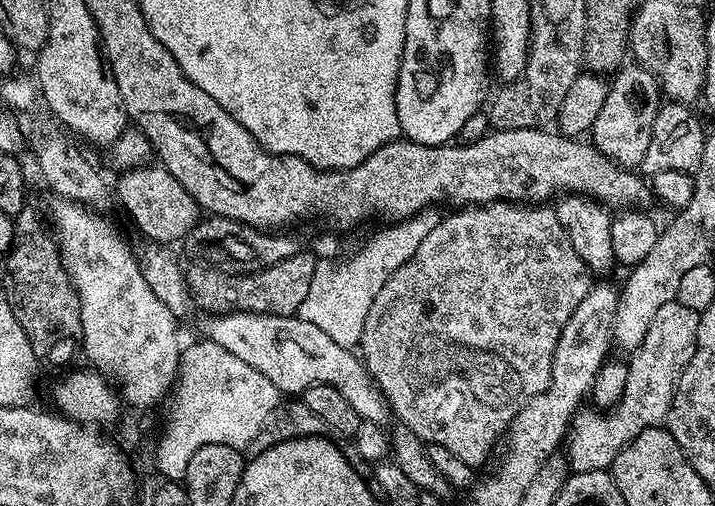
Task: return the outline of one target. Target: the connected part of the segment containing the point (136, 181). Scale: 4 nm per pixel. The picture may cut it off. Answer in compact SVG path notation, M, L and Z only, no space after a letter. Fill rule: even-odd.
M145 166L143 168L130 168L119 173L114 184L114 196L120 199L122 207L128 211L130 219L136 223L136 228L145 236L146 239L152 240L153 245L168 246L175 240L183 241L196 227L202 216L200 209L186 194L186 186L174 178L163 166Z

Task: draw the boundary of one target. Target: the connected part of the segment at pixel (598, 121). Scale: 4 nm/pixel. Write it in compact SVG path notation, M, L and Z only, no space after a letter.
M628 62L611 79L606 102L594 118L590 133L591 143L606 158L610 158L621 168L636 170L646 158L650 146L650 134L654 134L654 118L662 103L662 85L653 72L637 62Z

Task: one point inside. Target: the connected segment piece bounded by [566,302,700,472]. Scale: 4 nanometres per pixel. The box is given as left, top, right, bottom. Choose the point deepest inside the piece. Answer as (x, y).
(594, 438)

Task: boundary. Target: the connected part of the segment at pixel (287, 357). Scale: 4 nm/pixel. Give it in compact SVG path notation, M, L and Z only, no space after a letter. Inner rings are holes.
M226 312L223 314L212 314L207 317L204 324L203 335L209 340L217 343L234 354L239 360L252 366L254 370L264 374L280 393L286 396L298 396L308 388L316 385L332 385L350 406L354 407L361 421L370 421L378 425L385 425L386 420L391 419L392 411L387 405L387 400L381 395L380 389L376 387L369 375L363 361L351 348L344 348L338 342L334 342L329 334L314 326L314 322L308 322L295 316L271 316L270 314L254 314L253 312Z

